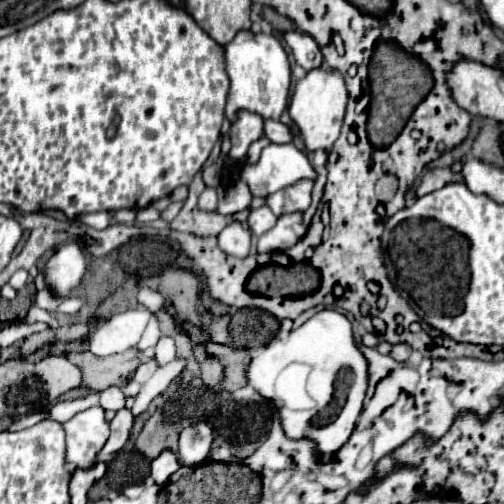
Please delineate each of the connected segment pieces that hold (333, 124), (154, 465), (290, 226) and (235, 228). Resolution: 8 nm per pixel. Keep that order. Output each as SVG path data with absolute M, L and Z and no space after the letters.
M315 68L309 70L301 80L297 80L295 84L295 92L289 104L289 114L293 118L293 122L299 126L303 138L305 138L305 146L307 150L331 150L331 146L335 144L335 140L339 138L341 126L343 126L343 116L345 116L345 108L347 108L347 86L343 82L343 74L335 68Z
M163 450L163 452L151 462L151 476L153 476L153 480L155 480L157 484L163 486L163 484L169 480L169 476L179 470L179 466L181 466L181 462L179 462L177 454L173 454L171 450Z
M295 212L291 214L284 214L279 216L277 224L267 230L259 242L257 242L257 250L259 254L265 254L265 252L279 252L279 250L289 250L291 246L297 244L297 224L301 224L303 220L302 212Z
M239 222L227 224L217 238L219 238L219 248L225 254L231 254L231 256L237 256L237 258L247 258L249 256L251 234Z

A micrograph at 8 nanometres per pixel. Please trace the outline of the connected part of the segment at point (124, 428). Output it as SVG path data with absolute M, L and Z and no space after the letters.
M123 408L117 412L117 416L111 420L111 436L99 454L101 462L111 462L117 456L117 452L123 450L123 446L127 444L127 440L131 436L133 422L135 422L135 418L133 418L131 410Z

